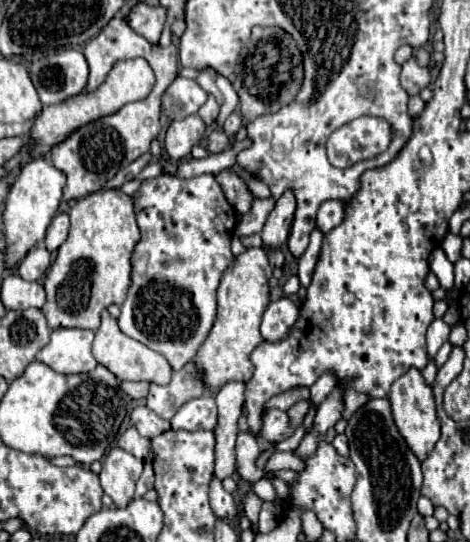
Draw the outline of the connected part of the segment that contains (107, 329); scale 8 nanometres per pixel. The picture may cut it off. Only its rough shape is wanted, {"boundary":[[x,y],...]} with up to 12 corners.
{"boundary":[[109,311],[93,357],[121,381],[165,385],[161,353],[127,337]]}

